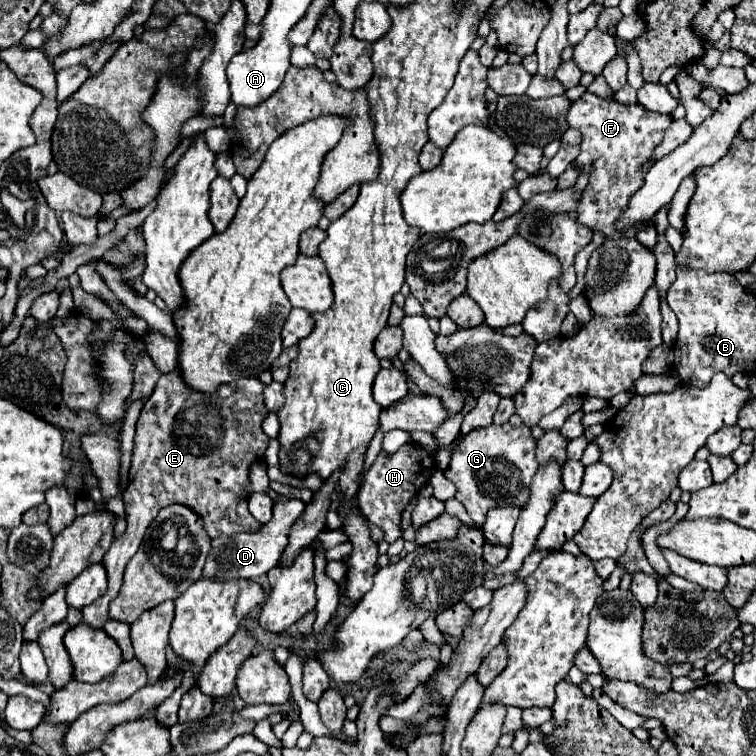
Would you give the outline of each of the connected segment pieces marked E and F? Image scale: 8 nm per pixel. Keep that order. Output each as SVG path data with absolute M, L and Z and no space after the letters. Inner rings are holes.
M180 367L160 375L136 423L130 485L122 495L128 529L120 539L114 539L102 559L108 571L108 591L82 609L82 623L102 629L110 619L108 607L122 587L126 563L138 551L152 519L168 503L184 503L200 511L210 537L256 533L262 529L262 523L248 511L248 473L254 463L264 459L270 443L270 437L262 431L266 415L264 383L258 377L244 377L220 385L214 393L202 393L186 385Z
M586 91L572 103L568 111L568 127L578 129L582 135L580 155L572 161L572 167L578 171L578 175L588 175L588 187L576 207L576 221L592 231L600 231L606 239L636 237L638 231L654 225L656 221L652 217L624 231L616 229L620 215L628 209L630 197L644 185L644 175L652 167L654 149L662 143L662 137L670 127L670 115L652 113L640 105L624 105L602 99Z

